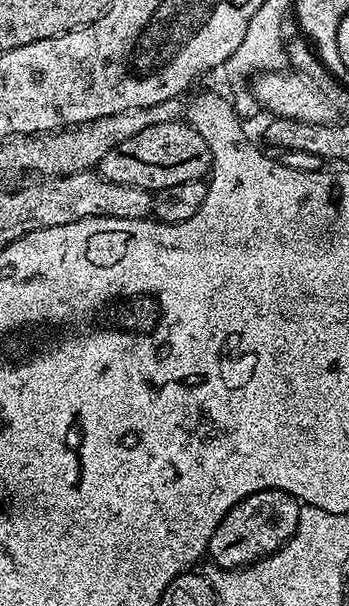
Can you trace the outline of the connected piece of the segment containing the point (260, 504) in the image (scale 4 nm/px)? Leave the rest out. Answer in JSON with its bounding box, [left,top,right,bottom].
[207,488,301,568]

